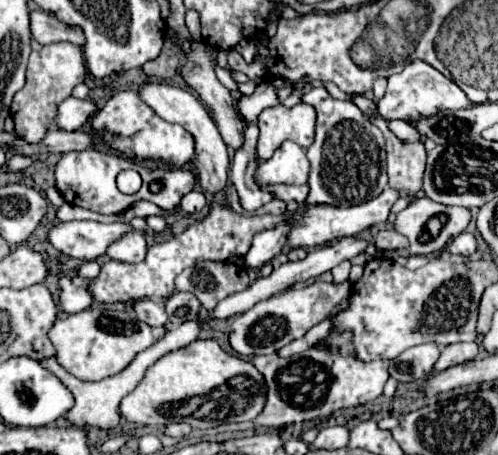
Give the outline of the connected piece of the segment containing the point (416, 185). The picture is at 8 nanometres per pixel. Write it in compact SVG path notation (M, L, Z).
M370 117L368 120L378 126L386 138L390 188L398 190L402 196L416 194L422 188L422 176L424 176L424 168L426 168L424 144L420 140L416 140L416 142L398 140L396 134L388 130L384 119Z

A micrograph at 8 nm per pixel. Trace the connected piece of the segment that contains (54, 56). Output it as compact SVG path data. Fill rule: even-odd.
M56 42L56 44L44 46L40 52L32 52L28 62L28 72L26 72L26 84L14 96L14 102L10 108L14 124L18 122L16 134L30 144L44 140L48 126L56 120L60 102L72 96L74 86L84 82L84 76L86 76L86 62L80 46L68 44L68 42Z

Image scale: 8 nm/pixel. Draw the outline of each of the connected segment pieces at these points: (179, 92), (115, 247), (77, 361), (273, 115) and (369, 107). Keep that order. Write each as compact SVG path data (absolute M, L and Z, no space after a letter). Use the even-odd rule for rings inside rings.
M146 82L140 86L140 98L164 120L168 122L176 122L180 126L184 126L188 132L192 132L194 140L196 140L196 156L194 156L194 172L196 178L200 182L200 186L212 194L220 192L226 188L226 178L228 178L228 154L226 154L226 144L214 124L214 120L210 118L210 114L206 112L206 108L202 106L202 102L198 102L188 90L184 88L176 88L164 82Z
M132 232L132 234L126 234L124 238L116 240L110 248L108 248L108 256L112 260L118 260L118 262L128 262L128 264L138 264L146 258L146 252L148 252L148 244L144 240L144 234L142 232Z
M92 304L88 310L82 310L78 314L60 316L48 332L48 338L56 346L56 360L66 372L76 376L78 380L94 382L122 372L136 358L138 352L162 340L166 332L168 330L164 326L154 328L146 322L136 320L136 316L128 310Z
M304 102L296 104L294 108L274 106L262 110L258 116L258 160L268 160L284 140L292 140L308 148L314 138L314 122L316 112Z
M348 94L348 98L364 112L364 114L372 114L376 112L376 104L372 100L368 100L366 96L356 96L356 94Z

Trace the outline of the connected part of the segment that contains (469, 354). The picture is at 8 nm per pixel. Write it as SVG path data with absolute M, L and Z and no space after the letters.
M456 342L456 344L450 344L446 346L442 352L440 352L440 358L436 360L434 368L438 372L450 368L450 366L456 366L456 364L462 364L462 362L468 362L468 360L474 360L478 356L478 344L476 342Z

